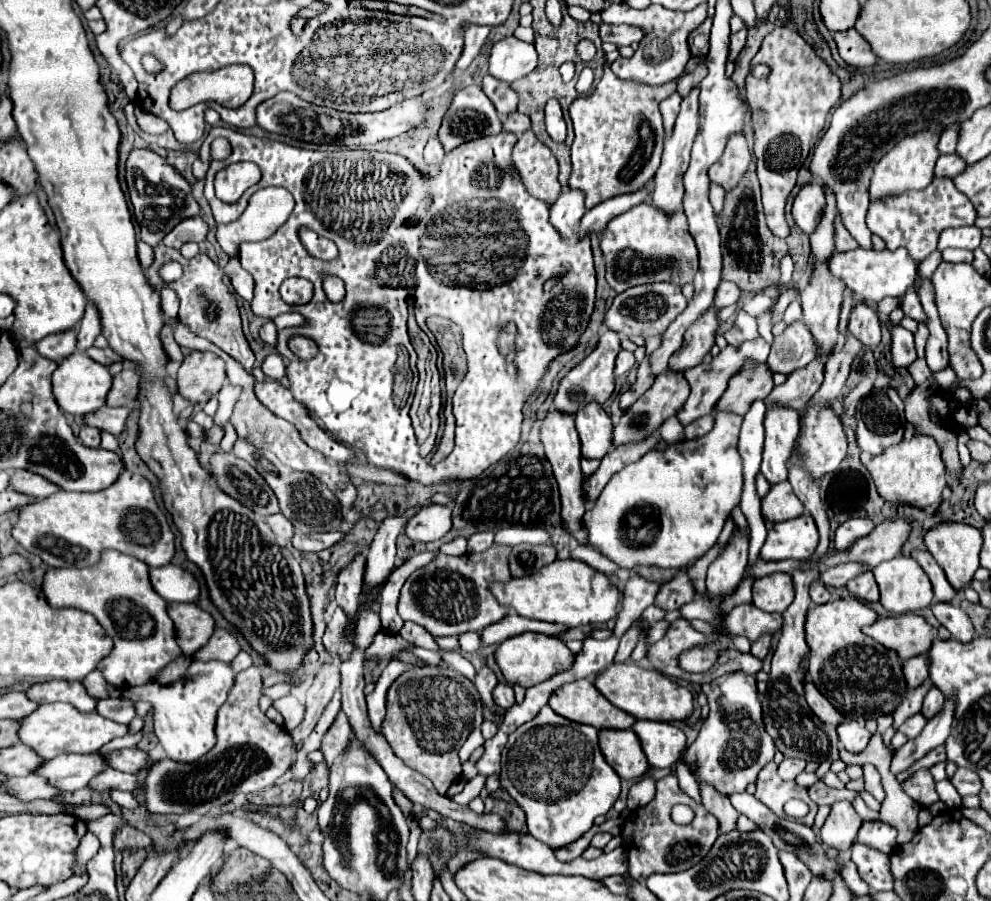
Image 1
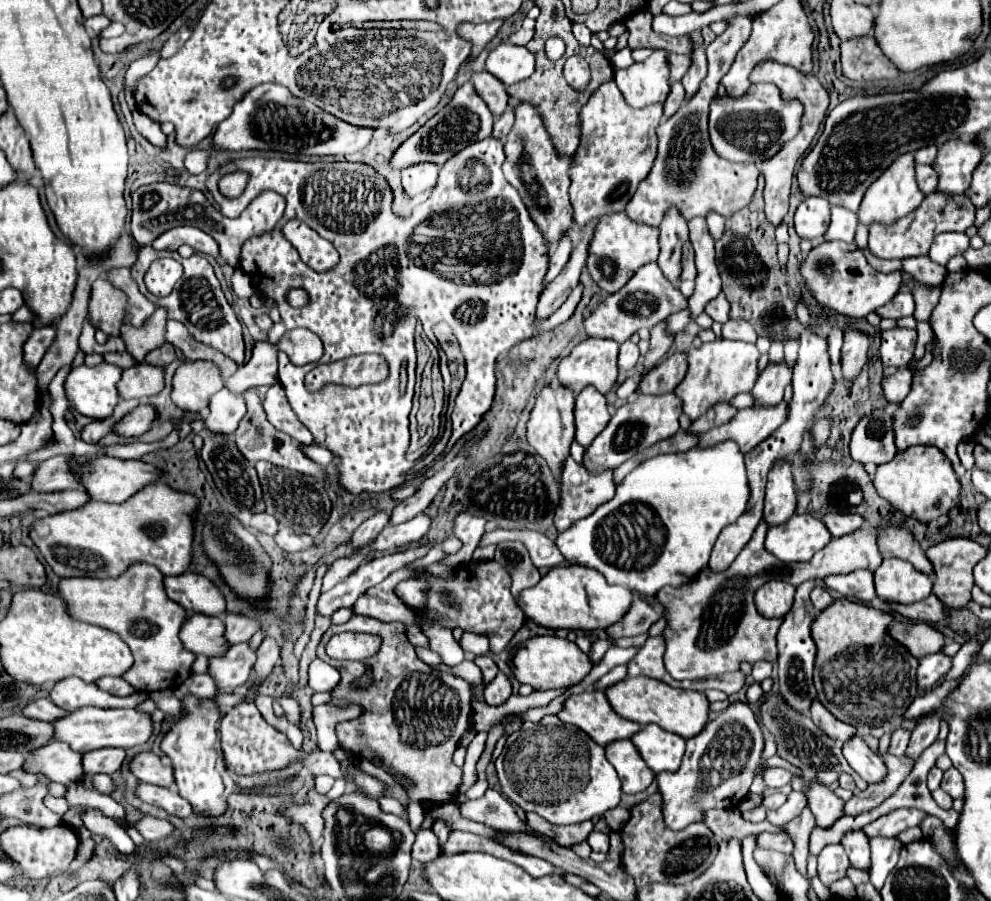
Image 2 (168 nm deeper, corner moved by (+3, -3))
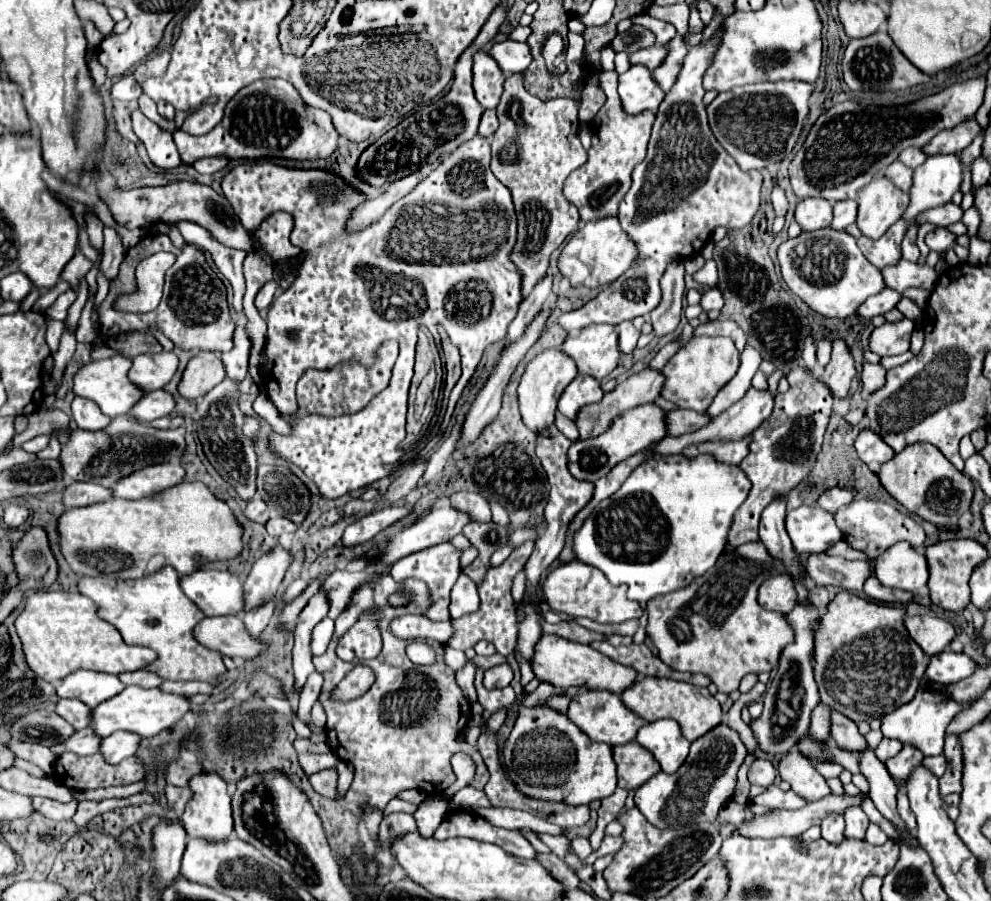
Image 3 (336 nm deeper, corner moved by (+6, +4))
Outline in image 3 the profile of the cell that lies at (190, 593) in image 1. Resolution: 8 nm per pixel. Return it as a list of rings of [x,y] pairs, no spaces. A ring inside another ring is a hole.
[[[197,570],[181,578],[181,588],[207,616],[237,616],[245,608],[243,584],[231,572]]]

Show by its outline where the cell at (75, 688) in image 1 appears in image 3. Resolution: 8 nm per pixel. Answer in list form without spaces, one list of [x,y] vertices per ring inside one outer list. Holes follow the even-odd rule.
[[[77,670],[57,686],[59,698],[77,698],[91,708],[117,696],[123,690],[125,684],[117,676],[91,670]]]

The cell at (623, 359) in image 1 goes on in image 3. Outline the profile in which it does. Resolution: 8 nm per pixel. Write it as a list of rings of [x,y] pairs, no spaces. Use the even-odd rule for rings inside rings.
[[[621,322],[619,324],[619,348],[621,352],[629,354],[635,350],[637,340],[639,340],[639,330],[633,326],[633,322]]]

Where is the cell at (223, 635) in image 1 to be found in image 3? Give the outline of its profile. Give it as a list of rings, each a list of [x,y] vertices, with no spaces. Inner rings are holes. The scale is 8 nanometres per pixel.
[[[277,544],[267,554],[263,554],[251,568],[243,588],[245,588],[245,610],[259,606],[269,596],[273,596],[293,562],[293,554]]]

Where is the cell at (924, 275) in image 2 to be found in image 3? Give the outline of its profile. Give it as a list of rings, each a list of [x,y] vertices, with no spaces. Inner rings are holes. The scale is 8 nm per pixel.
[[[929,156],[915,172],[913,172],[913,184],[911,184],[911,190],[909,190],[909,206],[907,210],[903,212],[903,220],[909,224],[907,226],[907,232],[905,232],[905,238],[903,238],[903,258],[909,260],[909,262],[919,262],[921,258],[921,252],[915,244],[915,236],[917,236],[917,216],[931,210],[931,208],[937,208],[937,206],[943,206],[945,202],[951,202],[951,196],[959,190],[959,184],[961,184],[961,164],[959,164],[959,158],[957,156]]]

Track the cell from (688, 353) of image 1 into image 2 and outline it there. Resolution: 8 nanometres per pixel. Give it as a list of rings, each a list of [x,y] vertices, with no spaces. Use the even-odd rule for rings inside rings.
[[[676,351],[668,355],[660,365],[656,365],[656,369],[648,373],[648,377],[644,377],[644,385],[640,385],[638,393],[660,395],[674,391],[674,387],[684,379],[686,371],[688,371],[688,355],[684,351]]]

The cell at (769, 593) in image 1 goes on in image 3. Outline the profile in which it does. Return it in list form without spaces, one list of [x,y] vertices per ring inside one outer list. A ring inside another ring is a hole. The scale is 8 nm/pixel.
[[[777,574],[767,578],[759,588],[759,604],[765,610],[775,610],[787,614],[797,604],[797,594],[793,590],[793,580],[787,574]]]

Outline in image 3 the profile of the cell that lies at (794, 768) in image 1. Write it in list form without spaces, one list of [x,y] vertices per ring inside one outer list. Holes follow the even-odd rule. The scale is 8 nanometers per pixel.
[[[755,758],[755,762],[749,768],[749,774],[747,774],[749,782],[757,784],[757,786],[773,784],[775,776],[777,776],[777,768],[769,760],[765,760],[765,758]]]

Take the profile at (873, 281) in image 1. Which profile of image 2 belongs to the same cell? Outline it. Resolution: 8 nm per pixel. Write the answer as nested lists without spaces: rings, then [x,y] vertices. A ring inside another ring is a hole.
[[[828,241],[820,247],[814,247],[802,263],[802,277],[812,295],[822,305],[854,319],[876,311],[880,305],[886,305],[902,285],[902,271],[894,271],[888,275],[874,271],[856,243],[842,241]]]

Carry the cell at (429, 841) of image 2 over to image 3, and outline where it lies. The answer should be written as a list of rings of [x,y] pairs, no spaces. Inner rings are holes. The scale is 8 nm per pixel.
[[[429,796],[425,802],[419,804],[419,808],[415,810],[415,820],[417,820],[417,828],[421,832],[421,836],[431,836],[433,830],[443,822],[445,814],[447,814],[449,802],[441,796]]]

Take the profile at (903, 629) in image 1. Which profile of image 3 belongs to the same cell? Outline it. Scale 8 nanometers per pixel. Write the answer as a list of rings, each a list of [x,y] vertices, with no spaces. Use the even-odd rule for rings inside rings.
[[[907,616],[905,626],[911,638],[929,656],[941,654],[955,638],[953,624],[943,618],[935,618],[935,616]]]

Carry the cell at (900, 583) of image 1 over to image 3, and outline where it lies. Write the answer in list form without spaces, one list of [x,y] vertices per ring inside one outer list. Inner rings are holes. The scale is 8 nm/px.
[[[897,542],[875,560],[875,576],[883,586],[917,592],[929,580],[925,554],[909,542]]]

